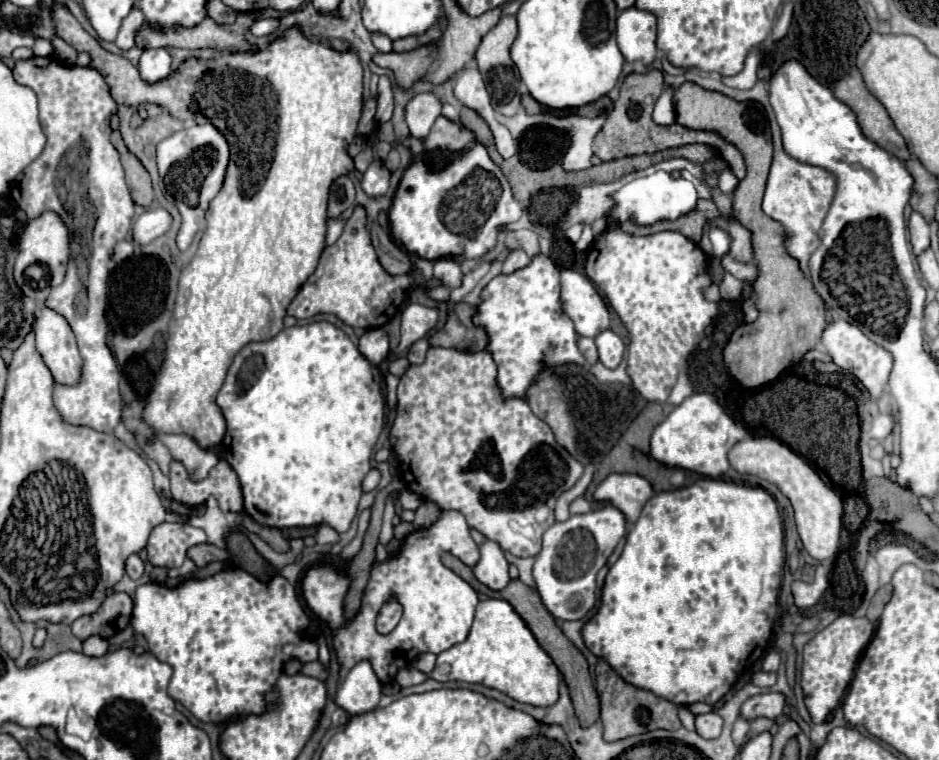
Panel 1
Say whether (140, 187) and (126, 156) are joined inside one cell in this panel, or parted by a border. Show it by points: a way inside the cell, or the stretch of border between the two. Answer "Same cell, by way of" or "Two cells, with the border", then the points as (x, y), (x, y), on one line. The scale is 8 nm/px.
Same cell, by way of (134, 172)

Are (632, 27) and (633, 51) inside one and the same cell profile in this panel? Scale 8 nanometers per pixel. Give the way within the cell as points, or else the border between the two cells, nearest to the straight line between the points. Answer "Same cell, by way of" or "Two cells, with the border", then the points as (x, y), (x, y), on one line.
Same cell, by way of (630, 39)

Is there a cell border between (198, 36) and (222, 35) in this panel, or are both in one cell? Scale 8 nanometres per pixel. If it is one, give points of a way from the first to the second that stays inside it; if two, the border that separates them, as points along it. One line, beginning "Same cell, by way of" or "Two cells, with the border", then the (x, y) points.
Same cell, by way of (210, 31)

